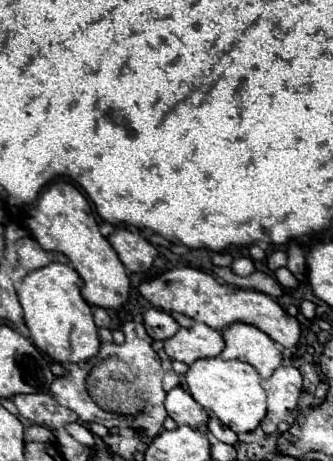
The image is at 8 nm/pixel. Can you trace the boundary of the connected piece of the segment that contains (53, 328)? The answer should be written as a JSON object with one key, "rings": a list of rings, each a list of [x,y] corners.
{"rings":[[[51,261],[43,267],[31,269],[17,285],[23,319],[29,325],[33,341],[61,363],[83,361],[99,351],[97,323],[93,321],[89,303],[79,295],[79,283],[81,279],[71,265]]]}

